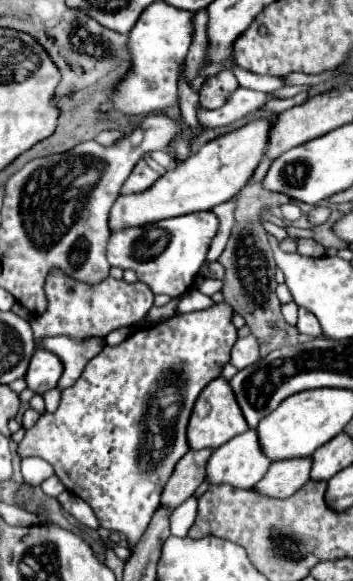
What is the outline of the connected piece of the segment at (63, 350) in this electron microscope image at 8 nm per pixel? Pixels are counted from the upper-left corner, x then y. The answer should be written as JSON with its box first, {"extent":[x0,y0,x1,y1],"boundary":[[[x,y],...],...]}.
{"extent":[39,336,105,388],"boundary":[[[69,336],[59,338],[45,338],[39,348],[45,348],[57,354],[65,366],[65,372],[59,380],[59,388],[73,386],[75,380],[81,376],[83,368],[91,358],[95,358],[103,350],[105,342],[101,340],[71,340]]]}

